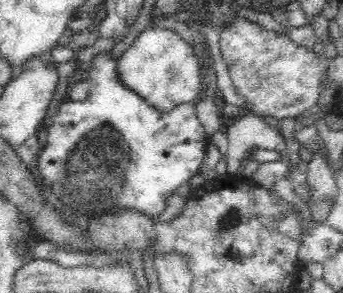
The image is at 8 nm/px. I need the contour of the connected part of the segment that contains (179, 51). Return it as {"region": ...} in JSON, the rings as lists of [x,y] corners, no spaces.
{"region":[[[145,28],[133,44],[117,59],[117,76],[125,88],[141,96],[159,114],[182,103],[195,103],[202,95],[201,68],[192,45],[169,29]]]}

